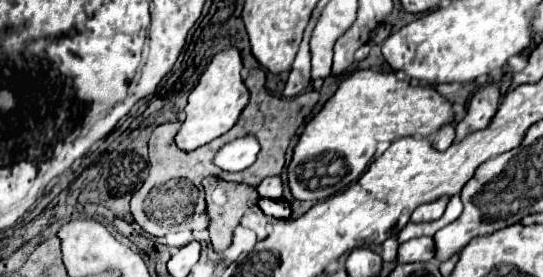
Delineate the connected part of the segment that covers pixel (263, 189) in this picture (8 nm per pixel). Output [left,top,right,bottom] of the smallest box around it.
[257,177,283,199]

